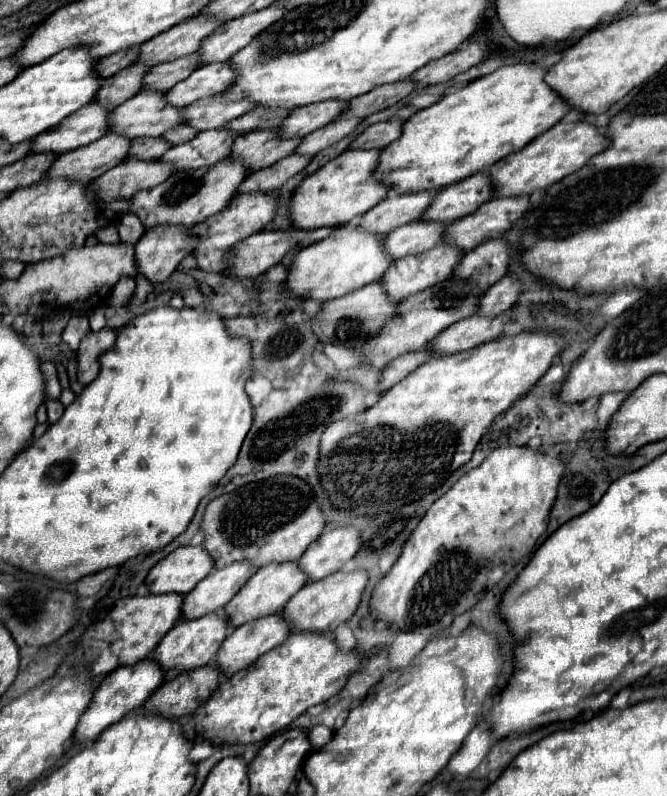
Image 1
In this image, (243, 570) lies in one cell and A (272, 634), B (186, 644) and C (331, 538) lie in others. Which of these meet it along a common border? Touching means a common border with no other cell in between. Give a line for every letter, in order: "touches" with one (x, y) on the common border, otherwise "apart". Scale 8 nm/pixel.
A: apart
B: touches (201, 616)
C: apart

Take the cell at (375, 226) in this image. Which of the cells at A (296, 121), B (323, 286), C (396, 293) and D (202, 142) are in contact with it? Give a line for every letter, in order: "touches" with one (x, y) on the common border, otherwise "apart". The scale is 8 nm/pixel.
A: apart
B: touches (366, 230)
C: apart
D: apart

